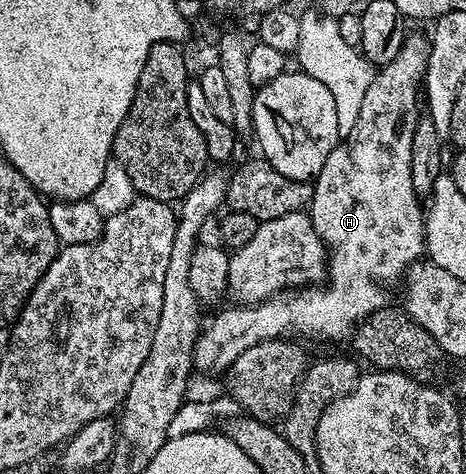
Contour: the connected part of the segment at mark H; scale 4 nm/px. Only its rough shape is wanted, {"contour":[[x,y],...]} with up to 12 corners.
{"contour":[[428,36],[376,70],[312,182],[323,287],[233,303],[193,367],[346,340],[425,253],[411,183]]}

